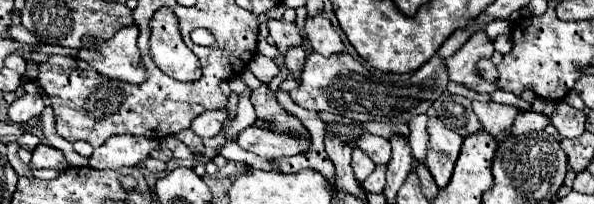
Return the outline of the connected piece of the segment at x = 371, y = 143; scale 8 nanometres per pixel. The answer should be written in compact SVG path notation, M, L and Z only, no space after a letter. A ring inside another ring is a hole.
M363 133L363 137L357 141L357 147L363 149L363 153L367 153L375 165L387 165L391 161L391 145L383 137Z

